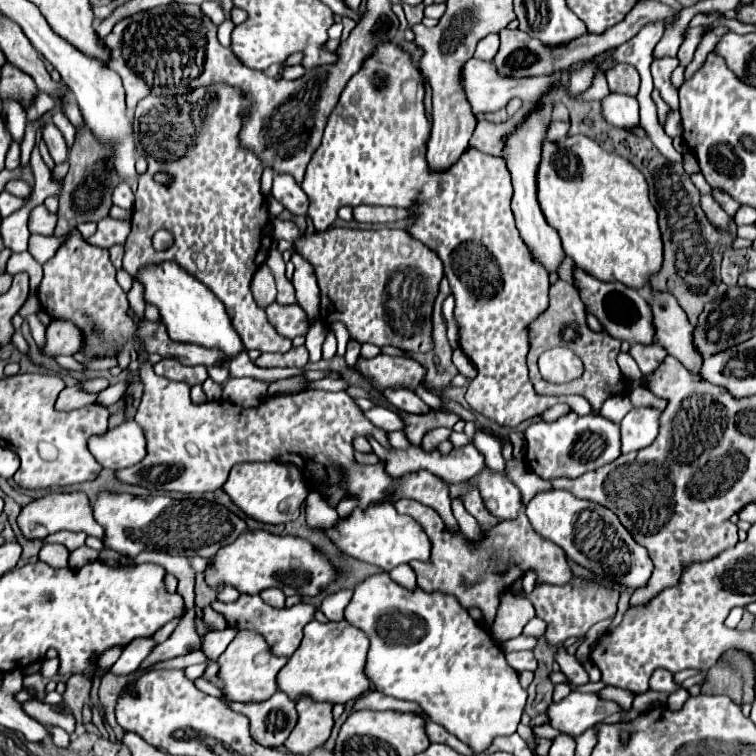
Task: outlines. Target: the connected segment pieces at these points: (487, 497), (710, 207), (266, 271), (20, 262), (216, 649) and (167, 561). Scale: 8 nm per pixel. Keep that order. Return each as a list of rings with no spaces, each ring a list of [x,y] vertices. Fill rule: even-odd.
[[[482,470],[482,474],[472,478],[472,484],[478,484],[484,506],[490,514],[510,520],[516,518],[522,508],[520,490],[504,476],[492,474],[490,470]]]
[[[702,196],[702,208],[706,210],[710,222],[714,222],[714,226],[720,230],[726,230],[728,224],[732,222],[732,218],[722,210],[722,206],[712,196]]]
[[[266,264],[254,274],[252,296],[254,296],[254,302],[258,304],[258,308],[262,308],[262,310],[266,310],[276,300],[274,276],[272,276],[272,272],[270,272],[270,268]]]
[[[22,252],[22,254],[12,254],[8,264],[6,264],[6,272],[10,276],[16,276],[18,272],[28,272],[30,274],[30,296],[34,296],[34,290],[38,288],[40,280],[42,280],[42,266],[30,256],[30,252]]]
[[[226,628],[222,632],[208,632],[204,642],[202,642],[202,650],[208,658],[218,660],[218,656],[226,650],[226,646],[232,642],[232,638],[236,636],[234,628]]]
[[[140,552],[138,556],[134,556],[132,562],[134,564],[142,564],[142,562],[162,564],[168,574],[174,574],[178,578],[178,594],[182,594],[186,604],[194,600],[194,570],[186,556],[172,556],[166,552]]]

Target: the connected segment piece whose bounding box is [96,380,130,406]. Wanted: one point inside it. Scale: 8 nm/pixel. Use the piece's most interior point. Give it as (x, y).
(111, 395)

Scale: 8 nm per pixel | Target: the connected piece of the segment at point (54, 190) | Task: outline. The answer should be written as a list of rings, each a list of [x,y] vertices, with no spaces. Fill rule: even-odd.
[[[34,146],[34,150],[32,150],[30,168],[32,168],[32,174],[34,174],[34,192],[32,192],[32,196],[30,196],[30,204],[32,204],[32,206],[42,204],[48,196],[60,194],[62,182],[54,182],[54,180],[52,180],[50,168],[44,164],[38,146]]]

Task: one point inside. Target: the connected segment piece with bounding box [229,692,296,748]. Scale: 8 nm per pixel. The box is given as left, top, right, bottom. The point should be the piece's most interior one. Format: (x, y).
(270, 722)

